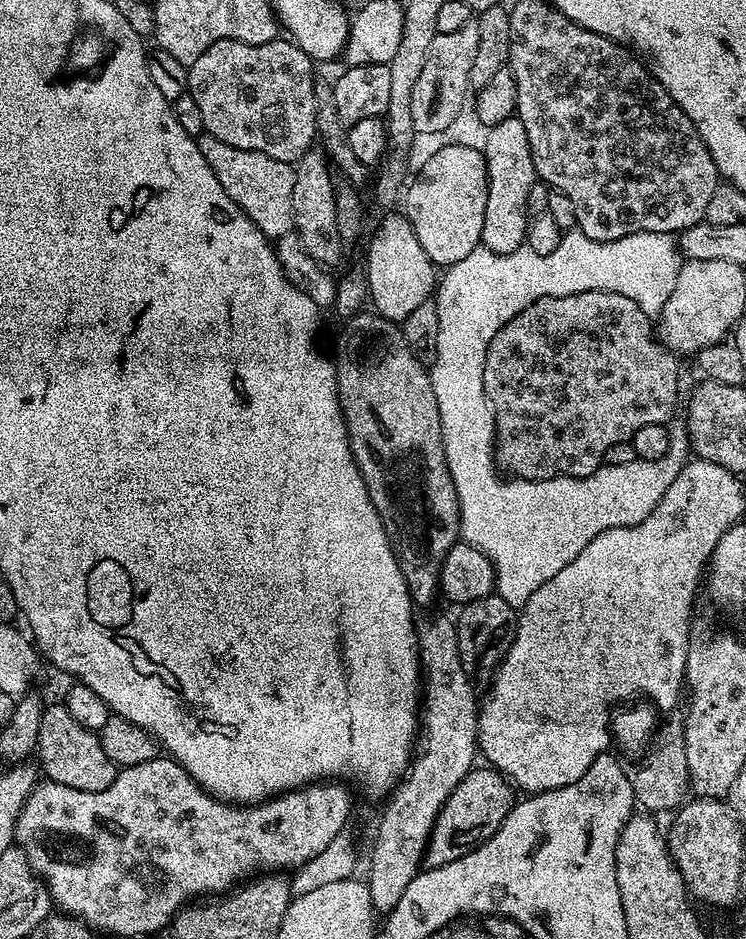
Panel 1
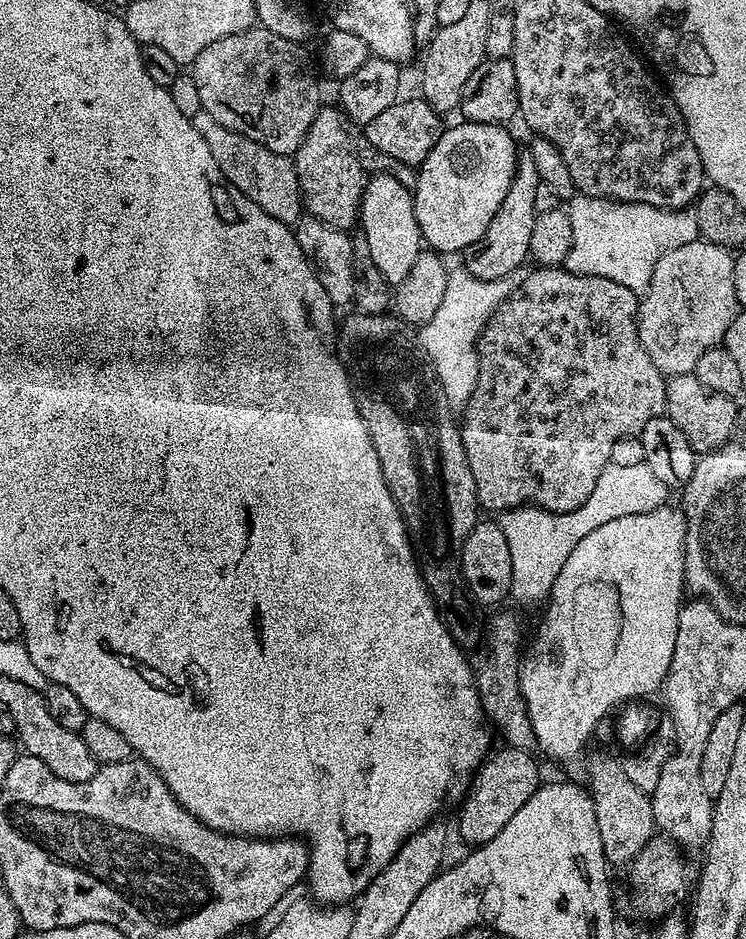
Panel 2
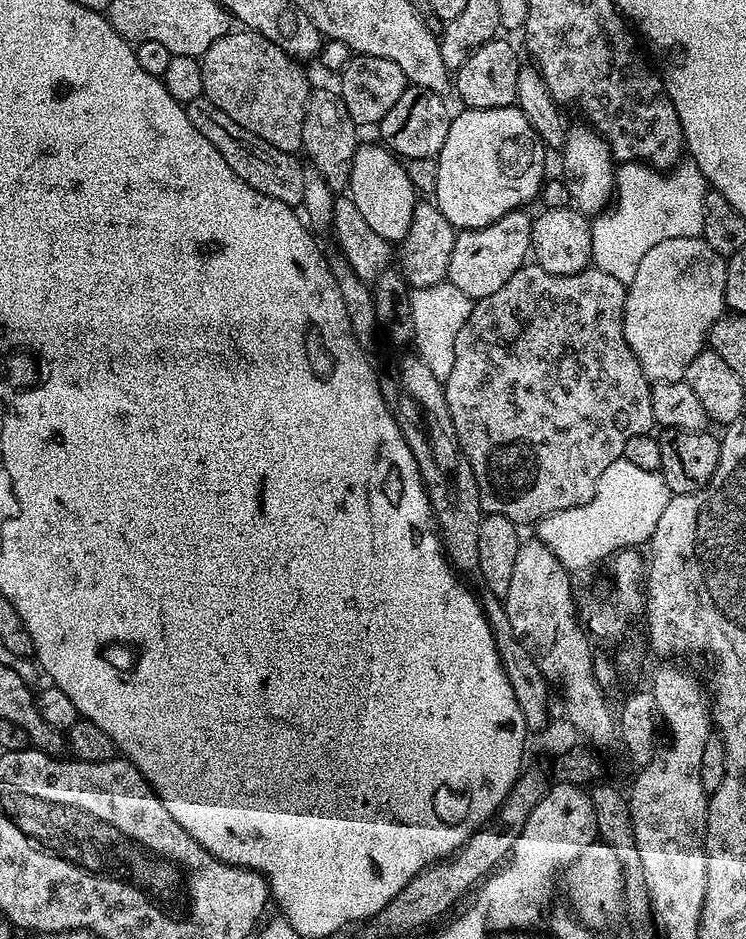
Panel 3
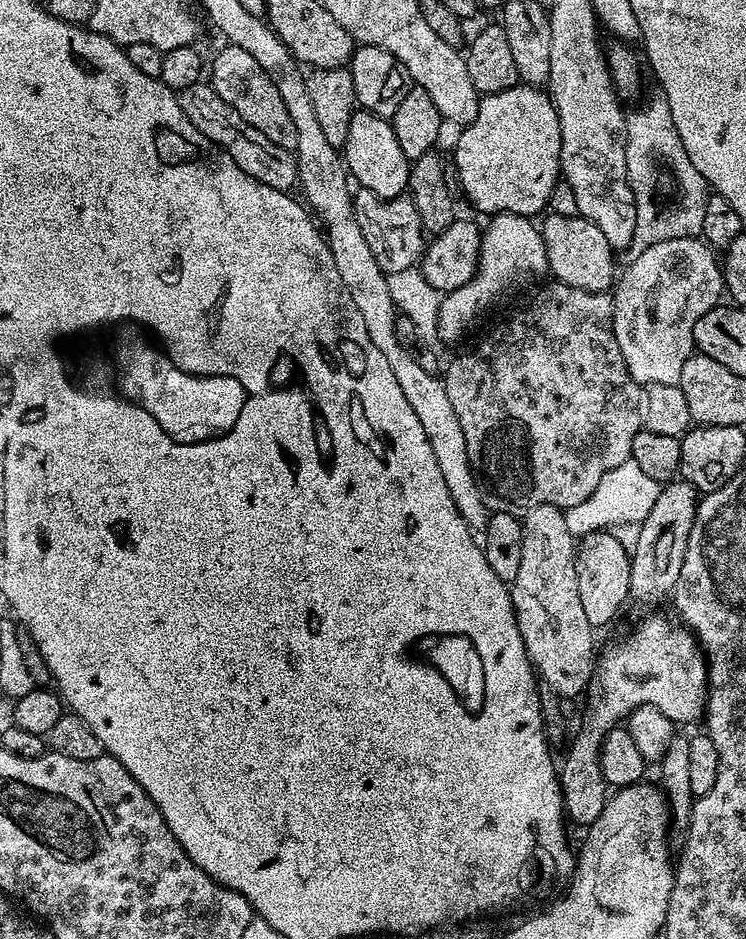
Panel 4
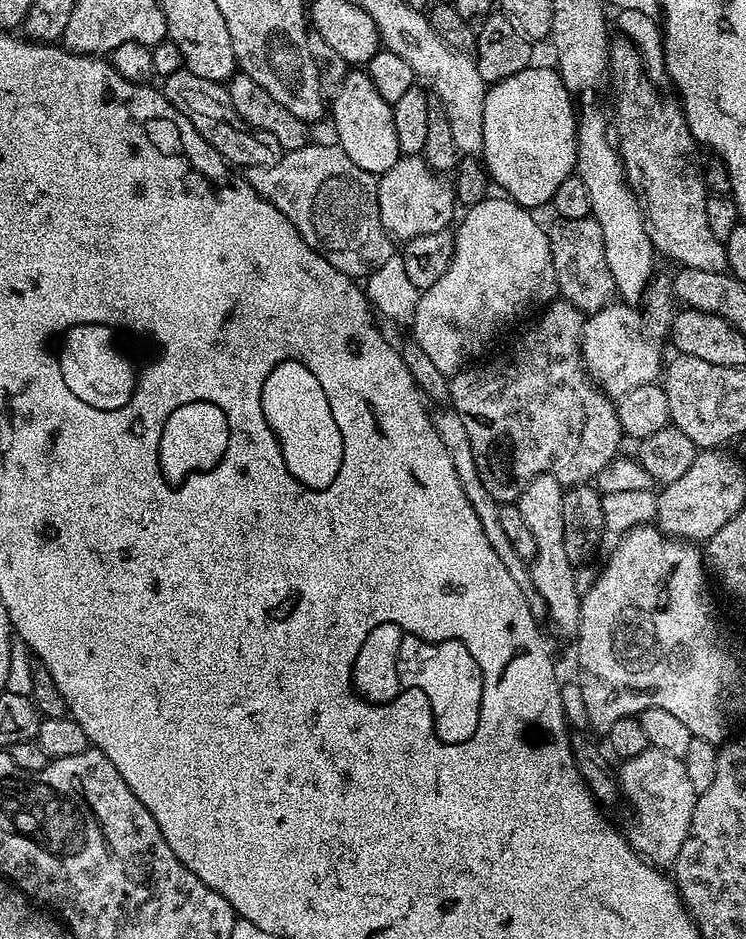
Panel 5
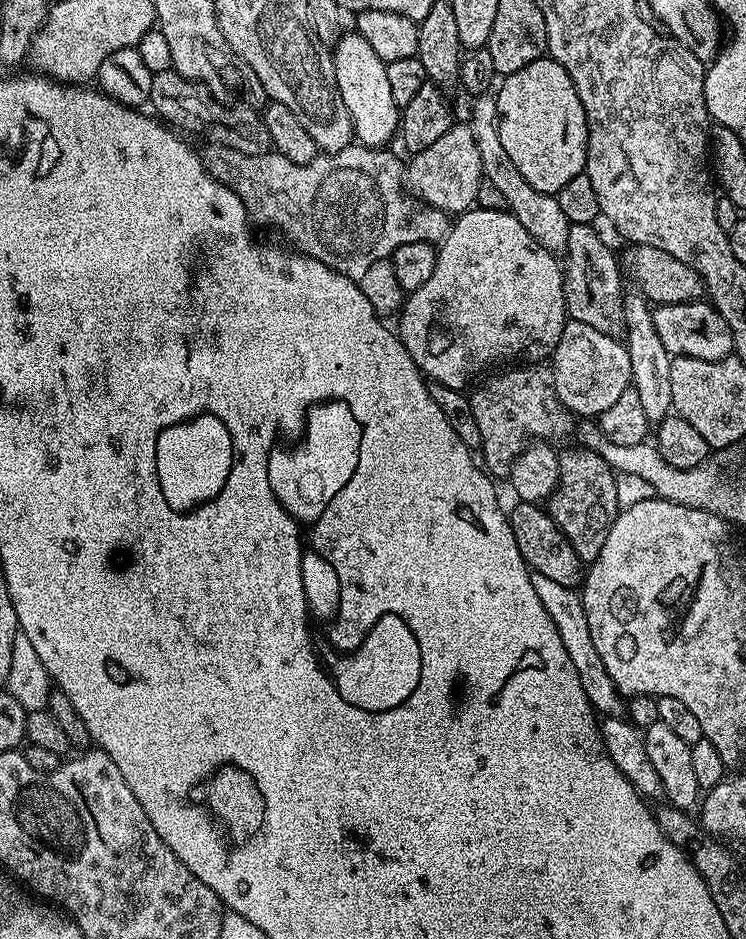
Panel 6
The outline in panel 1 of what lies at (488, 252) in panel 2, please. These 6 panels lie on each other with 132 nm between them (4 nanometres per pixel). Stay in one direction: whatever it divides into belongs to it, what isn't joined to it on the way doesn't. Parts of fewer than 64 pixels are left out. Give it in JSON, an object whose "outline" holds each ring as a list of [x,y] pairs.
{"outline":[[[513,114],[502,122],[491,125],[483,149],[488,170],[488,194],[486,196],[486,222],[482,222],[480,242],[494,254],[510,254],[525,247],[528,238],[528,192],[538,181],[530,150],[530,138],[526,138],[526,126]]]}

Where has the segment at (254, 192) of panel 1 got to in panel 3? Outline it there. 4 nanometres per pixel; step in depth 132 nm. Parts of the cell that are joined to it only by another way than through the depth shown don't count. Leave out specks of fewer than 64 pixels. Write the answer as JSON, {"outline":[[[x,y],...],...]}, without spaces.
{"outline":[[[205,95],[199,96],[186,107],[190,122],[194,122],[194,130],[198,130],[202,138],[210,141],[210,146],[214,146],[223,154],[230,170],[234,170],[234,174],[238,174],[242,182],[270,198],[278,198],[278,202],[293,206],[303,205],[306,168],[303,163],[300,165],[296,161],[297,157],[293,153],[278,150],[270,146],[270,142],[262,142],[262,138],[250,134],[250,130],[238,126],[234,118],[222,114],[222,110],[218,110],[218,106],[214,106],[214,102],[210,102]]]}

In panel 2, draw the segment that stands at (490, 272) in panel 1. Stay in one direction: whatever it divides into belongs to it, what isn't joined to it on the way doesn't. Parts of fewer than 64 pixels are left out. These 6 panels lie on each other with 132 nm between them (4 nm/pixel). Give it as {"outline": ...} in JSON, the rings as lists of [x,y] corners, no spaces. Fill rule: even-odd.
{"outline":[[[576,194],[570,200],[574,242],[563,267],[574,274],[601,276],[643,294],[648,291],[654,266],[670,250],[701,239],[695,211],[682,208],[659,208],[649,204],[621,204],[597,196]],[[467,270],[459,271],[449,271],[446,294],[438,305],[437,313],[434,318],[430,318],[430,322],[422,325],[418,332],[418,343],[428,355],[428,361],[442,382],[442,390],[453,410],[462,410],[470,402],[480,369],[476,343],[480,341],[486,322],[498,310],[501,302],[508,299],[514,291],[512,276],[483,280],[474,278],[474,274]],[[610,463],[602,470],[602,478],[598,478],[598,486],[594,486],[590,498],[586,498],[578,510],[551,512],[525,506],[503,513],[498,523],[510,545],[510,566],[514,566],[511,599],[520,604],[547,601],[562,566],[566,566],[566,558],[570,558],[570,550],[574,550],[590,530],[598,530],[602,522],[614,522],[614,518],[626,518],[626,514],[646,514],[661,507],[667,496],[670,496],[670,490],[651,472],[650,466],[644,463],[614,466]]]}

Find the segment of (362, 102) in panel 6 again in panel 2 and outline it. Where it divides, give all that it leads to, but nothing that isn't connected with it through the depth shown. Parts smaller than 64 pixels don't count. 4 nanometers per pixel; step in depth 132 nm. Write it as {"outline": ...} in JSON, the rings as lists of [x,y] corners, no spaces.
{"outline":[[[385,172],[369,175],[364,185],[364,197],[360,200],[358,224],[364,227],[361,228],[362,235],[370,245],[370,258],[374,258],[374,266],[378,266],[382,278],[386,278],[392,286],[401,284],[410,274],[414,258],[418,258],[422,250],[413,189],[402,186],[398,178]]]}

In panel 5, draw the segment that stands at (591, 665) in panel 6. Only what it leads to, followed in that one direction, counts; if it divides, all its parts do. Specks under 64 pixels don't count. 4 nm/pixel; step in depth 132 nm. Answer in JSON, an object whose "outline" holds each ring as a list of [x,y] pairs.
{"outline":[[[440,410],[433,415],[432,421],[438,430],[438,436],[442,438],[442,446],[446,446],[446,454],[450,454],[450,462],[454,462],[454,470],[458,473],[458,480],[462,482],[462,490],[466,498],[470,498],[470,506],[474,506],[474,514],[478,514],[478,522],[482,522],[482,530],[486,530],[486,538],[489,539],[490,546],[494,546],[494,554],[502,558],[502,566],[506,566],[506,570],[510,570],[510,578],[518,582],[522,594],[528,599],[530,610],[537,614],[543,613],[544,599],[536,593],[529,565],[522,558],[518,558],[518,550],[514,550],[514,546],[510,546],[510,538],[506,538],[506,530],[502,527],[500,513],[502,505],[494,498],[490,498],[486,486],[482,486],[482,478],[478,478],[474,450],[470,450],[470,437],[466,434],[466,426],[462,426],[462,418],[458,418],[458,414],[451,410]]]}

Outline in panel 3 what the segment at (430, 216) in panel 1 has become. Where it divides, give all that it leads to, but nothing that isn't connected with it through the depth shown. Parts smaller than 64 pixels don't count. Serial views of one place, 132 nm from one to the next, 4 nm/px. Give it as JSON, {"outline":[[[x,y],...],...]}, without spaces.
{"outline":[[[464,108],[452,116],[446,142],[442,142],[442,150],[434,157],[438,166],[434,203],[438,210],[442,210],[446,222],[458,230],[490,226],[498,222],[498,218],[523,209],[528,206],[524,204],[541,195],[541,187],[546,180],[544,155],[544,143],[520,108]]]}

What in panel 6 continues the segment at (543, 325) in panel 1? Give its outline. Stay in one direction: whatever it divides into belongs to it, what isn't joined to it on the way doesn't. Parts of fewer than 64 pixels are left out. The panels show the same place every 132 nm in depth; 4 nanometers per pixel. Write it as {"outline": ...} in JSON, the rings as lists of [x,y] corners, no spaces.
{"outline":[[[536,366],[528,367],[532,368],[512,368],[509,372],[500,372],[497,376],[490,377],[485,384],[478,385],[476,389],[473,387],[470,392],[474,422],[478,422],[478,434],[482,434],[478,452],[482,460],[482,455],[484,455],[483,463],[486,465],[487,471],[496,478],[507,477],[508,473],[512,471],[512,463],[516,461],[529,442],[535,440],[556,442],[559,436],[566,435],[572,428],[573,413],[556,399],[545,373],[543,376]]]}

